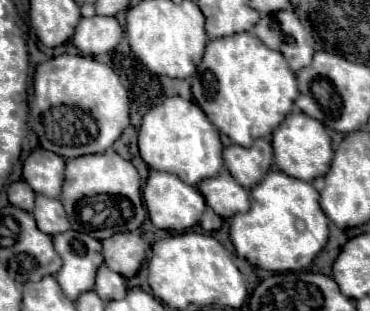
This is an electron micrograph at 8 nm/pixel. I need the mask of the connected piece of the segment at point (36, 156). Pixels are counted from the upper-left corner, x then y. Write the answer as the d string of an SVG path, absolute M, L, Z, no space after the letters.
M43 147L33 149L23 163L23 179L35 193L47 197L61 195L63 171L65 171L65 159Z

